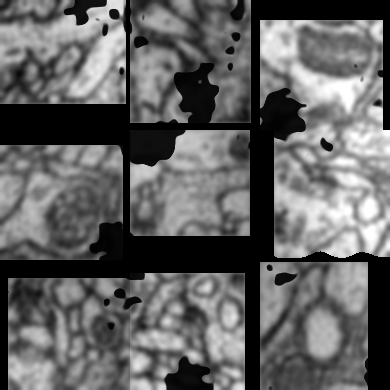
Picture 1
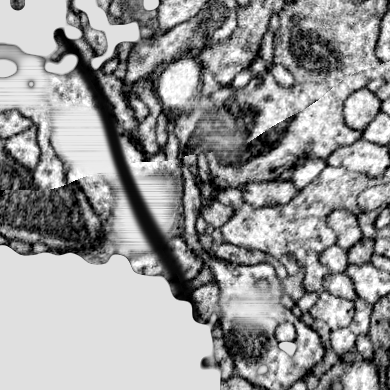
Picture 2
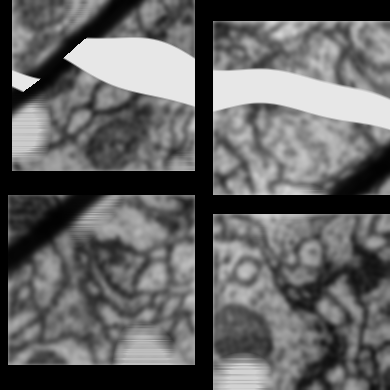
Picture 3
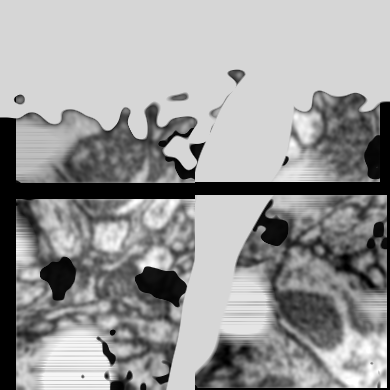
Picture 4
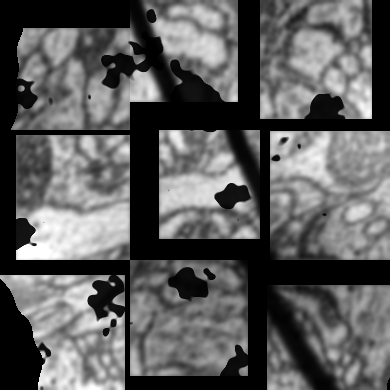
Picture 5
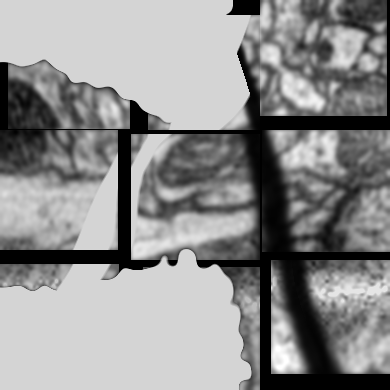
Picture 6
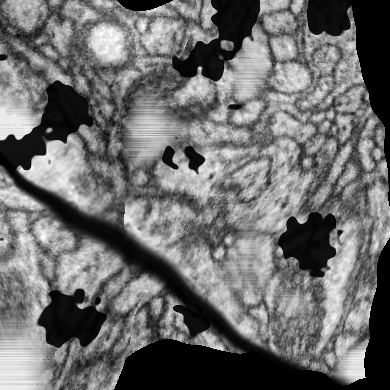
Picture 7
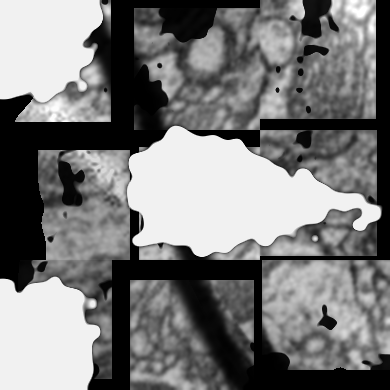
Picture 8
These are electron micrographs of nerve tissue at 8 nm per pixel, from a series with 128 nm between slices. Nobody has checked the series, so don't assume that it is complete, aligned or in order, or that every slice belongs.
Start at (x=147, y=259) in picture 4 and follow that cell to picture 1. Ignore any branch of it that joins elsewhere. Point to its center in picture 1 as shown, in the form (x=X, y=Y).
(x=243, y=203)

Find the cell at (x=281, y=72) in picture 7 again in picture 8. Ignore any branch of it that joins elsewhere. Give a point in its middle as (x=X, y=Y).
(x=275, y=39)

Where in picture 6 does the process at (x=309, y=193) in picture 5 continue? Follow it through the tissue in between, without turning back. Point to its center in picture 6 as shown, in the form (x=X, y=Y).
(x=317, y=190)

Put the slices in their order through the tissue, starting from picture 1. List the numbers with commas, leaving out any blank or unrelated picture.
1, 5, 6, 8, 4, 3, 2, 7

